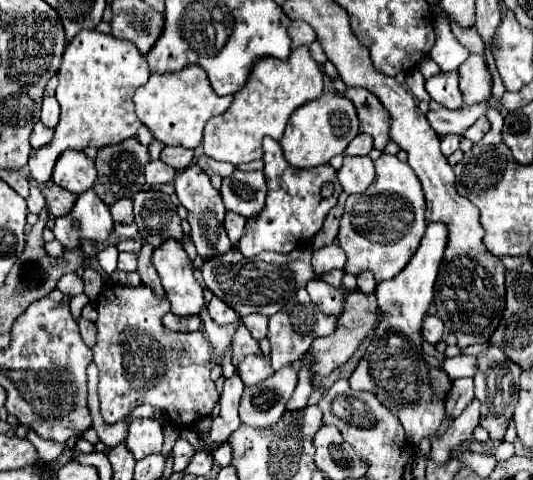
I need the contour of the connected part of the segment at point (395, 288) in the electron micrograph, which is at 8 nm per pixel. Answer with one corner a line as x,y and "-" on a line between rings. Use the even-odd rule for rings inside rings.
429,223
419,243
419,249
411,257
411,263
405,265
405,269
397,277
377,285
375,295
377,295
379,311
385,313
385,319
379,323
373,343
371,347
367,347
365,357
359,361
357,369
349,377
353,389
373,391
391,411
395,411
413,445
417,445
419,439
435,433
445,419
443,401
441,405
431,405
433,397
429,391
429,379
425,377
427,367
421,357
423,353
421,323
433,301
433,285
439,273
445,247
447,247
447,225

